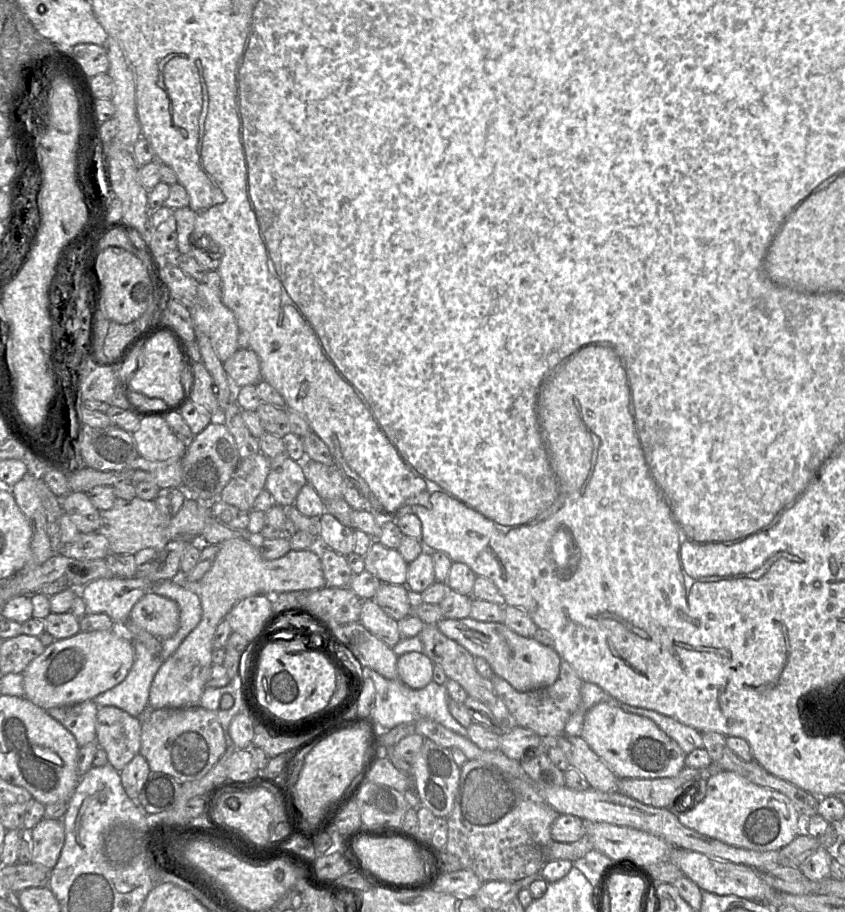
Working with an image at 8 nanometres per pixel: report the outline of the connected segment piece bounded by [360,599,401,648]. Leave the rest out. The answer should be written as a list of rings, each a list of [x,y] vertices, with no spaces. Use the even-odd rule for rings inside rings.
[[[373,599],[363,601],[360,623],[390,648],[401,640],[398,622],[387,615]]]

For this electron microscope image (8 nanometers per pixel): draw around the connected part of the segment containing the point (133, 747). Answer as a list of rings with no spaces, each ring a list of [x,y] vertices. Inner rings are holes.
[[[114,706],[98,707],[96,735],[99,747],[107,753],[108,763],[120,772],[139,753],[141,721]]]

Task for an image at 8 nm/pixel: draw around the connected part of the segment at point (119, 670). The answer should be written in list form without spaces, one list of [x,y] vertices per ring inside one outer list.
[[[115,624],[112,630],[80,631],[72,637],[56,640],[26,667],[22,672],[24,697],[45,710],[91,701],[122,682],[131,669],[134,659],[135,651],[132,641],[126,634],[115,629]]]

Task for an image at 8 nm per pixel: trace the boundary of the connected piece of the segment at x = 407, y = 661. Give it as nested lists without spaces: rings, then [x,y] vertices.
[[[408,652],[398,657],[399,680],[413,690],[426,687],[432,681],[433,662],[424,653]]]

